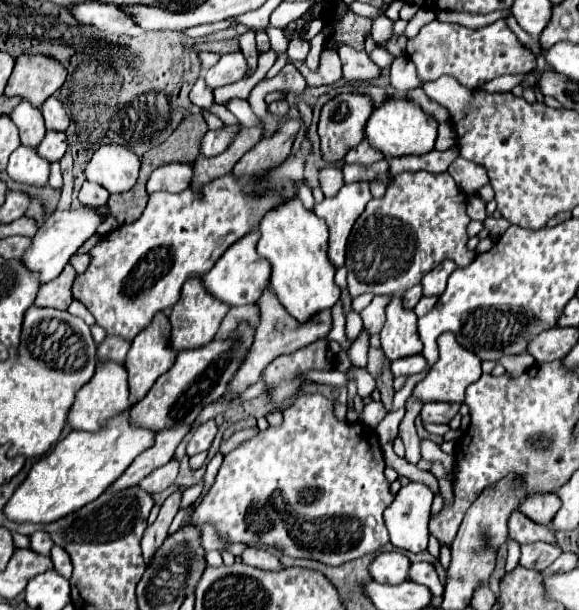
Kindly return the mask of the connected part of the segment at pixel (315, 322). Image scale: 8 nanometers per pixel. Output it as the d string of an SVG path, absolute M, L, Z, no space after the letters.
M270 287L264 289L262 297L258 299L258 305L260 305L260 311L262 311L262 321L260 321L260 325L258 325L256 331L254 331L254 341L252 341L252 345L250 345L250 349L248 349L244 361L240 363L238 371L234 373L232 381L230 381L228 387L226 387L226 393L230 393L230 395L238 395L238 393L242 393L244 389L248 389L250 385L254 385L254 383L258 381L260 373L266 369L266 365L268 365L270 361L274 361L278 355L282 355L282 353L292 353L292 351L296 351L296 349L302 349L302 347L306 347L306 345L314 343L314 339L326 337L326 335L330 333L330 325L332 325L330 311L320 311L320 313L316 313L314 317L310 317L310 321L300 323L300 321L296 321L296 319L292 319L292 317L288 315L288 311L282 307L282 303L280 303L278 297L270 291Z

